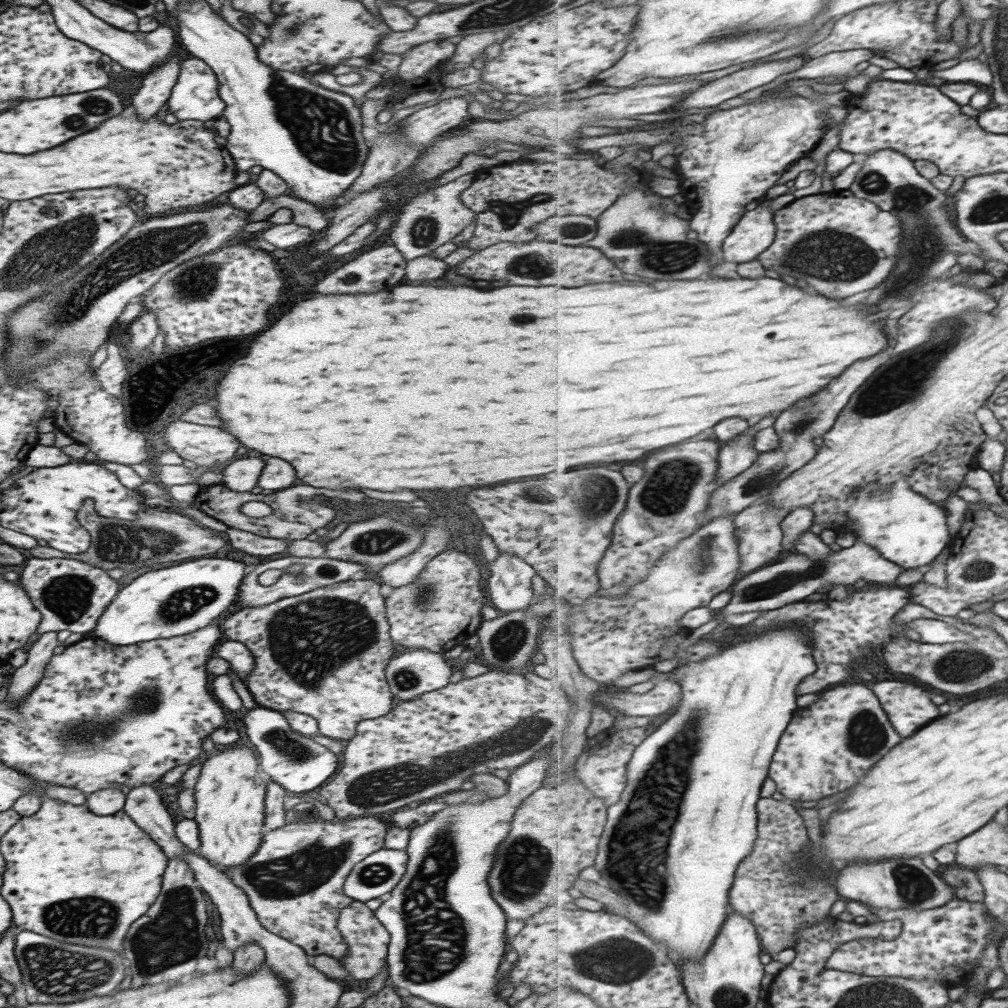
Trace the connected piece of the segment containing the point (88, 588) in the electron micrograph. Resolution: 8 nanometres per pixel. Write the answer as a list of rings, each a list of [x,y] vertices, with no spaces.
[[[31,556],[26,557],[23,562],[25,566],[23,566],[23,571],[16,583],[26,592],[31,604],[41,613],[41,620],[35,633],[68,630],[70,633],[75,632],[75,634],[83,635],[91,632],[105,607],[115,598],[117,590],[119,590],[117,582],[111,580],[107,572],[94,568],[92,565],[84,564],[79,560],[60,558],[41,560],[41,558],[32,558]]]

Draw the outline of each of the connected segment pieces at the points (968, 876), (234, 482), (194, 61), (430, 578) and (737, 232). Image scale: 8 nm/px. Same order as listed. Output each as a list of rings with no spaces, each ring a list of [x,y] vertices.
[[[957,865],[944,871],[943,878],[956,890],[959,899],[980,903],[986,899],[985,887],[977,872],[973,872],[971,868]]]
[[[243,458],[234,460],[228,465],[221,466],[222,478],[220,483],[233,492],[249,492],[256,486],[257,476],[263,468],[263,460],[259,458]]]
[[[188,56],[179,67],[175,85],[171,88],[167,103],[167,110],[173,112],[177,120],[214,120],[221,115],[224,102],[217,96],[217,80],[214,72],[201,59]]]
[[[445,549],[434,556],[423,570],[419,572],[415,582],[400,587],[390,587],[389,594],[384,597],[385,616],[389,625],[390,640],[407,650],[424,649],[431,652],[444,653],[475,634],[483,621],[481,606],[486,604],[485,591],[479,588],[479,568],[466,553],[455,549]]]
[[[767,206],[747,212],[725,240],[725,260],[739,264],[755,260],[775,242],[775,232],[777,226],[773,222],[773,212]]]

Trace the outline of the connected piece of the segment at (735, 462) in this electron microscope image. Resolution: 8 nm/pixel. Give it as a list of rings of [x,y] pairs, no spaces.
[[[747,430],[747,434],[721,448],[720,468],[716,477],[722,485],[745,472],[759,458],[759,452],[753,448],[753,436],[755,434]]]

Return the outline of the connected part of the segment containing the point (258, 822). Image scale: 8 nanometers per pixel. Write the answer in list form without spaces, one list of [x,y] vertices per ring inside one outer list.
[[[244,745],[216,750],[207,760],[200,760],[197,784],[194,786],[193,820],[198,826],[201,857],[205,857],[219,870],[237,867],[256,852],[261,842],[264,819],[266,786],[257,775],[257,762],[253,751]]]

